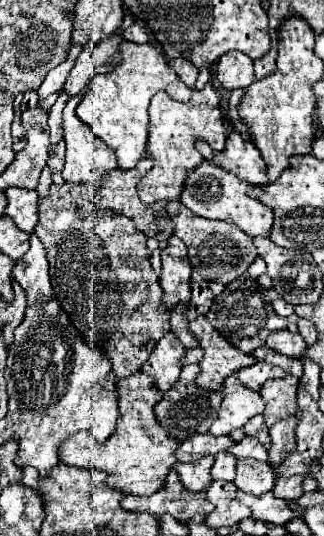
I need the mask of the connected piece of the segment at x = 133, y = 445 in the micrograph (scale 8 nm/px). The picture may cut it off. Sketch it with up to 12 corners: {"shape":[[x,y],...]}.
{"shape":[[138,372],[116,383],[116,432],[60,448],[62,464],[102,470],[126,494],[150,496],[176,464],[158,424],[162,392]]}

